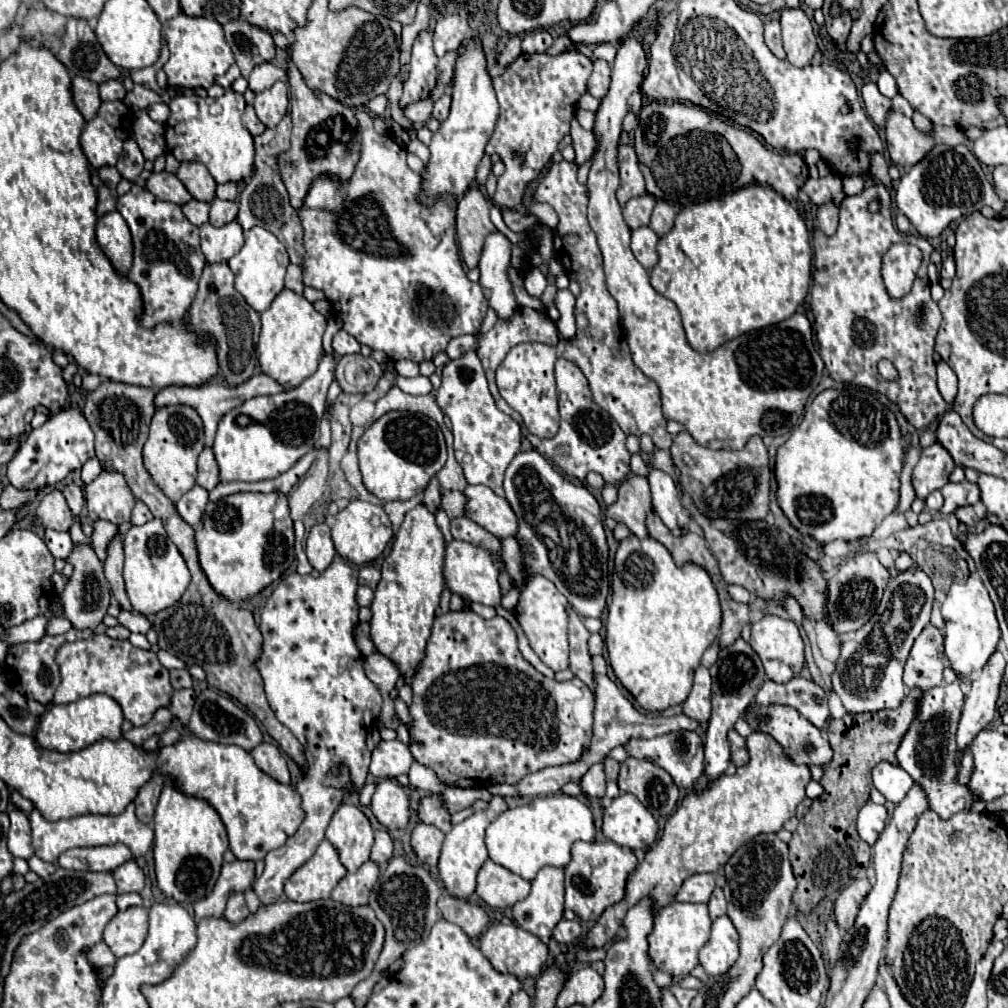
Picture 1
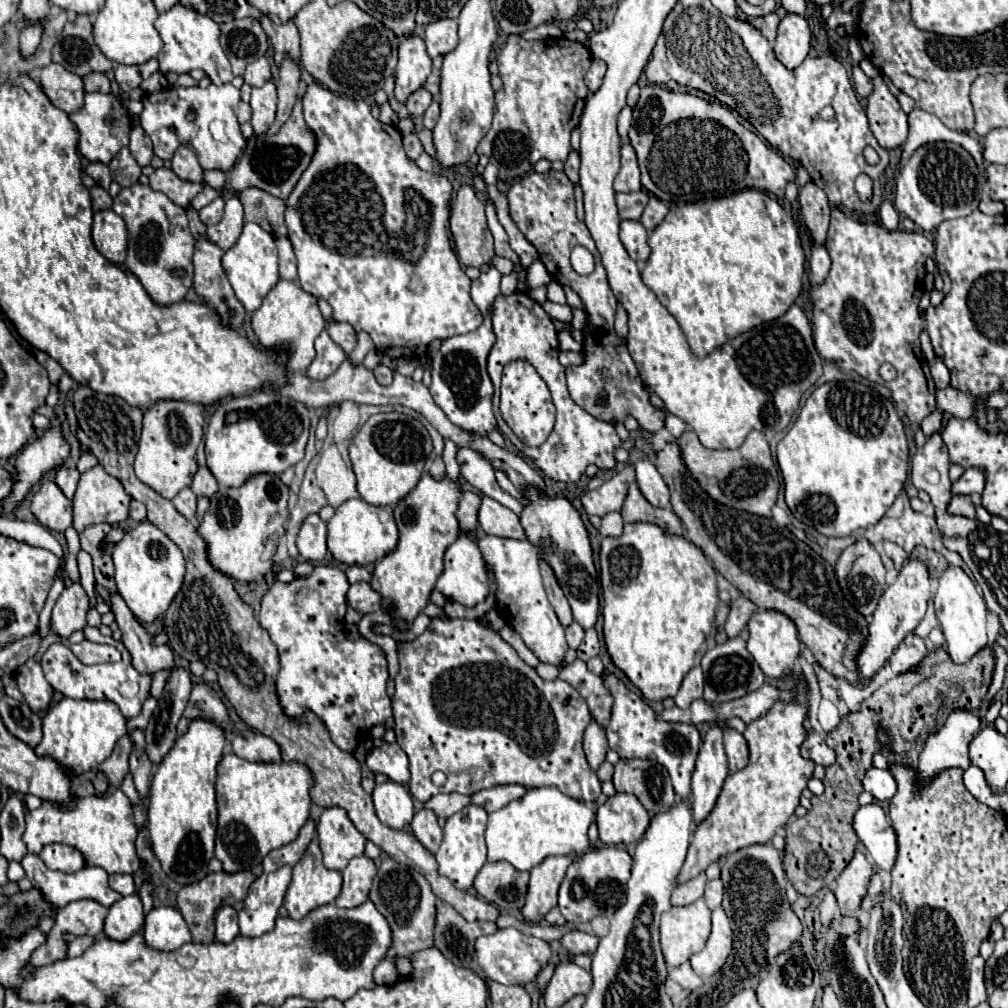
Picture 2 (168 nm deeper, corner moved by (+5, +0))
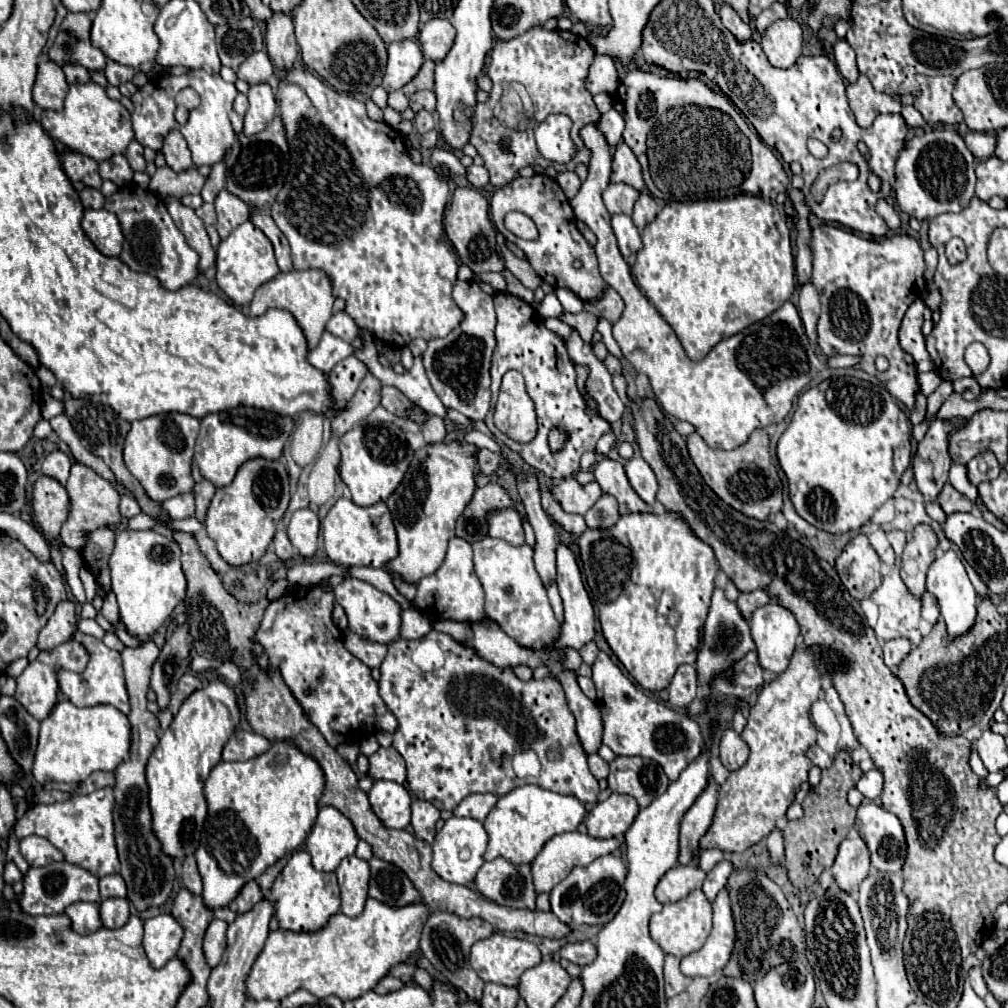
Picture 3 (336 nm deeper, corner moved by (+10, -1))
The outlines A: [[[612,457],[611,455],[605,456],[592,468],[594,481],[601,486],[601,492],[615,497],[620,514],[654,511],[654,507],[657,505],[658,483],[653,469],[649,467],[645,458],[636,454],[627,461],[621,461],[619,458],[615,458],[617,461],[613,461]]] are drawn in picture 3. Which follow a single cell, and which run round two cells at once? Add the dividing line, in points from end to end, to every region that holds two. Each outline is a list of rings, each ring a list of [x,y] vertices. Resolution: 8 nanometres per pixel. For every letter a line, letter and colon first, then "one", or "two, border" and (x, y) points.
A: two, border (623, 461), (624, 473), (628, 483), (644, 502), (653, 507)

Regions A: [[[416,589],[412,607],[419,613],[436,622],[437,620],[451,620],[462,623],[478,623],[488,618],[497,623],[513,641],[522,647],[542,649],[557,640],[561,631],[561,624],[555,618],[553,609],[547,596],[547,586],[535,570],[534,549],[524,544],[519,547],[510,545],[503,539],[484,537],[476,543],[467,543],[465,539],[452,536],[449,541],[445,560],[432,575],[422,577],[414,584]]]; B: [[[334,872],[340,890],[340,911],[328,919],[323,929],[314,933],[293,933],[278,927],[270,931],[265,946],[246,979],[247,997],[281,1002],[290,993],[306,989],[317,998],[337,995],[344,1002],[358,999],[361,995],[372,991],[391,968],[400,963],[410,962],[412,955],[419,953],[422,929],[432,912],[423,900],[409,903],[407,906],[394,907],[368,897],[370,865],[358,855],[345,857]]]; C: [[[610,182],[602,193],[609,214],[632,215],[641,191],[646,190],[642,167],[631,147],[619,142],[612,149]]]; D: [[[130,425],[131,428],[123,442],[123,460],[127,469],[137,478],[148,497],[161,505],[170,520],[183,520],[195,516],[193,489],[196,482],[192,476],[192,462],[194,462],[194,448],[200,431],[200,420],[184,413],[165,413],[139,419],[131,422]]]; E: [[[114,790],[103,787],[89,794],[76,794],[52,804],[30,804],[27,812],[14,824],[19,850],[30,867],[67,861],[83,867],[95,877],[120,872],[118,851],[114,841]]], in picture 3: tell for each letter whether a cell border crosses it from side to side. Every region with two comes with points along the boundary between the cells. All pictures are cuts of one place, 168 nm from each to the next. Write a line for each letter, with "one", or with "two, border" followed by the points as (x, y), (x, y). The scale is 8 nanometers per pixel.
A: two, border (472, 544), (473, 570), (483, 590), (483, 610), (486, 617)
B: two, border (368, 897), (360, 914), (349, 916), (340, 911)
C: two, border (610, 182), (626, 182), (639, 192)
D: two, border (192, 492), (182, 492), (159, 503)
E: two, border (19, 840), (29, 834), (43, 836), (62, 854), (64, 859)

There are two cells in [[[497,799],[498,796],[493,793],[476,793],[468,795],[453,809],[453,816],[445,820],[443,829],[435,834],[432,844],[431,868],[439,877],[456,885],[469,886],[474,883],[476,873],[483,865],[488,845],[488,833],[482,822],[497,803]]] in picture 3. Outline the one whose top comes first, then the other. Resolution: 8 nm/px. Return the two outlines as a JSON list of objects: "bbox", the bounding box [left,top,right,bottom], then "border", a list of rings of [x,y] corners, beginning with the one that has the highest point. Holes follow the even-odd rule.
[{"bbox":[453,793,498,821],"border":[[[476,793],[468,795],[463,799],[455,809],[453,809],[453,816],[457,817],[472,817],[477,821],[484,821],[495,803],[497,803],[498,796],[493,793]]]},{"bbox":[431,816,488,886],"border":[[[451,816],[435,834],[432,844],[431,868],[439,877],[456,883],[456,885],[469,886],[474,883],[477,871],[484,862],[484,854],[488,845],[488,833],[482,821],[472,817]]]}]

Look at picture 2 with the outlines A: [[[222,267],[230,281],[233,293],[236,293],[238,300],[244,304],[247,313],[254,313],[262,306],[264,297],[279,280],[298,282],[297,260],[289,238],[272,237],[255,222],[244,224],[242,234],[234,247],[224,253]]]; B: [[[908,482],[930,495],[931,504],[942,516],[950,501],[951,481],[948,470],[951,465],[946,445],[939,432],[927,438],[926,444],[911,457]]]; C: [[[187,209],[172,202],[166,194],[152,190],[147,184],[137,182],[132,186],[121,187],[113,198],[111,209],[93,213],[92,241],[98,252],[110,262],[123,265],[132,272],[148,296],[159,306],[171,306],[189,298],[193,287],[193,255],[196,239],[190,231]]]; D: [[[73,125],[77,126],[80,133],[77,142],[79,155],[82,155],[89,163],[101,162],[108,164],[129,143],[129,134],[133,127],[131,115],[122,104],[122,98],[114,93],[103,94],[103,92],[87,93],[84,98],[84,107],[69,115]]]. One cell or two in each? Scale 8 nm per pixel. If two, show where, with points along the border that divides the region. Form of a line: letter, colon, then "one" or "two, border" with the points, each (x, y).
A: two, border (275, 237), (278, 275), (281, 278)
B: one
C: two, border (111, 208), (123, 220), (127, 231), (126, 255), (123, 264)
D: one

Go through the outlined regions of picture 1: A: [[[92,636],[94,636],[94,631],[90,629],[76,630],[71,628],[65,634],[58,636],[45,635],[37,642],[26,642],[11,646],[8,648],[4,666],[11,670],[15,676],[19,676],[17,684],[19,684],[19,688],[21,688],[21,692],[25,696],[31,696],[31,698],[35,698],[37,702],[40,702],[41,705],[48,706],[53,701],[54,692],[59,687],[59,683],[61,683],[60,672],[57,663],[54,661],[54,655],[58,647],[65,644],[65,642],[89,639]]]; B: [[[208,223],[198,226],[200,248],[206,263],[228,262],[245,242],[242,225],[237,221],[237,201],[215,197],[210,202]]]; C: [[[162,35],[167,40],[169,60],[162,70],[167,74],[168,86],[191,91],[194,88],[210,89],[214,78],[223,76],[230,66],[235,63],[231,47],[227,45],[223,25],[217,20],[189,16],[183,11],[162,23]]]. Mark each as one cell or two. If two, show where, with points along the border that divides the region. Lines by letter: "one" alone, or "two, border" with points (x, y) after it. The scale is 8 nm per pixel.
A: one
B: two, border (236, 219), (220, 226), (208, 223)
C: one

